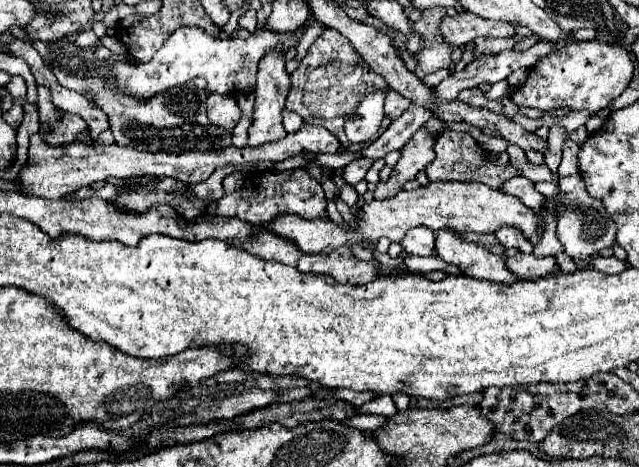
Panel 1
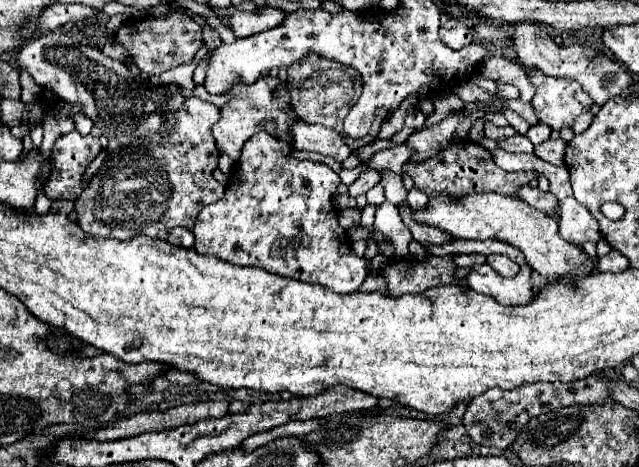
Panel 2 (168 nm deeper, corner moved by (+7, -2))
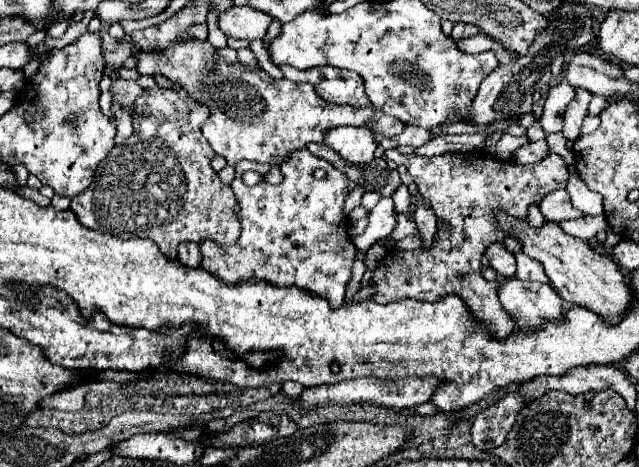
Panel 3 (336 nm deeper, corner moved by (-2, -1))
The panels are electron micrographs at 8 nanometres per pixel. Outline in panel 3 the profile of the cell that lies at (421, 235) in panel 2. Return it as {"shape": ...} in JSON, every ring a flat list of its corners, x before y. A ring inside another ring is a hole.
{"shape":[[400,185,400,187,396,189,396,193,392,195,392,199,394,199,394,205,396,205,396,211,398,211,398,213,402,213,402,215,408,215,408,213,410,213,412,197,410,197,406,185]]}

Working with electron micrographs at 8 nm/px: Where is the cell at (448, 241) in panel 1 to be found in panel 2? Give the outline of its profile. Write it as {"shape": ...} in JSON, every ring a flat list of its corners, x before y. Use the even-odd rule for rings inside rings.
{"shape":[[477,264,473,266,473,272,469,274,467,282,475,292,483,292,505,306,529,304,535,298,531,268,527,264,521,266,515,278,503,278,491,266]]}

